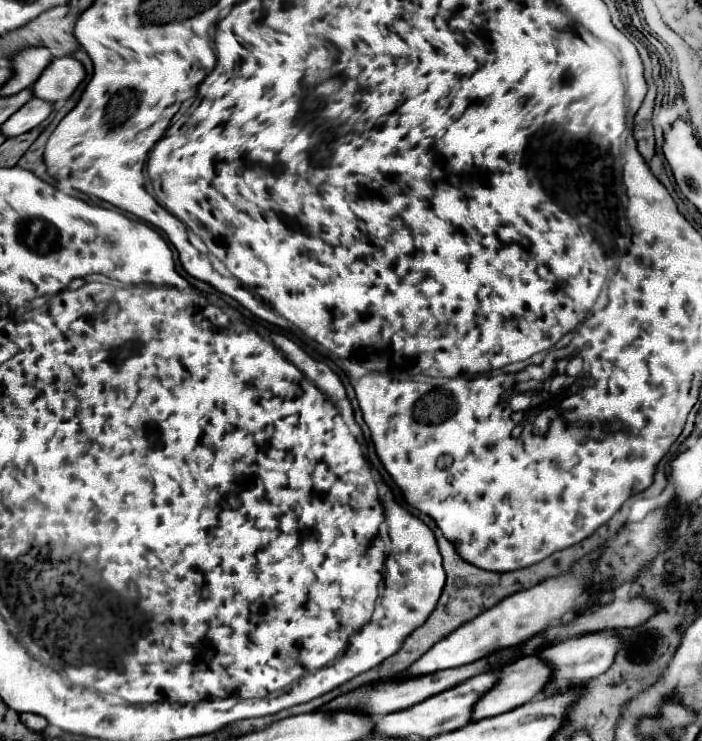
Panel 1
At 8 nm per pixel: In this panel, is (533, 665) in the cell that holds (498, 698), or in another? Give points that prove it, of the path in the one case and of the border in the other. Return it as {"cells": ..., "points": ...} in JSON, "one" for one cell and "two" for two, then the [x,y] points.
{"cells":"one","points":[[519,685]]}

